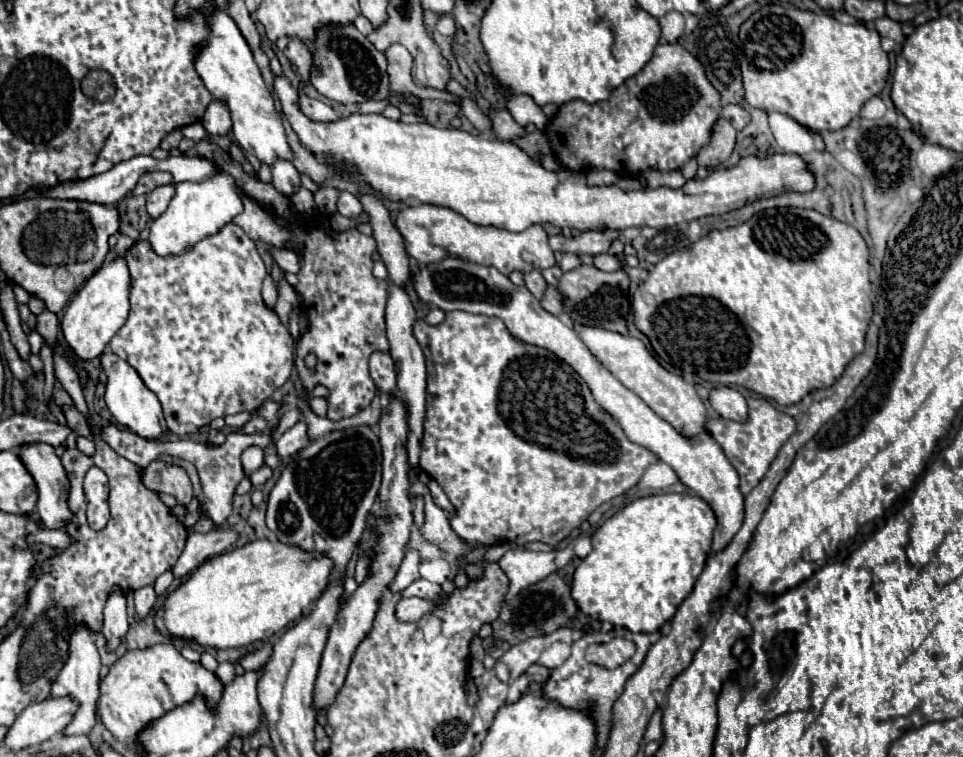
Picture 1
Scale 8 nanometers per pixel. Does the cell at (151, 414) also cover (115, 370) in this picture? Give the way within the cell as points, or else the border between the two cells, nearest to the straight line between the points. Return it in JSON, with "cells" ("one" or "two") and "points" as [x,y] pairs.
{"cells":"one","points":[[149,416]]}

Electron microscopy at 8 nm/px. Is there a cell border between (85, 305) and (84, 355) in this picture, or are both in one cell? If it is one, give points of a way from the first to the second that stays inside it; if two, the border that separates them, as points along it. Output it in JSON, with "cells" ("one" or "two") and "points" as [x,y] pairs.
{"cells":"one","points":[[79,324]]}

